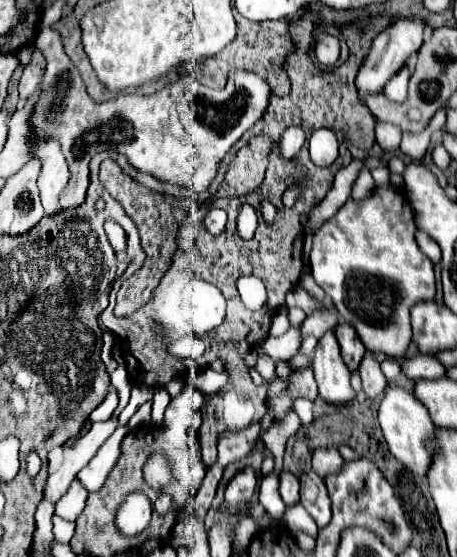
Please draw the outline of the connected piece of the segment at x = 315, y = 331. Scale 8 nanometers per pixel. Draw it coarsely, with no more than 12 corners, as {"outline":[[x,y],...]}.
{"outline":[[317,311],[301,323],[301,355],[313,355],[321,335],[337,325],[337,311]]}

